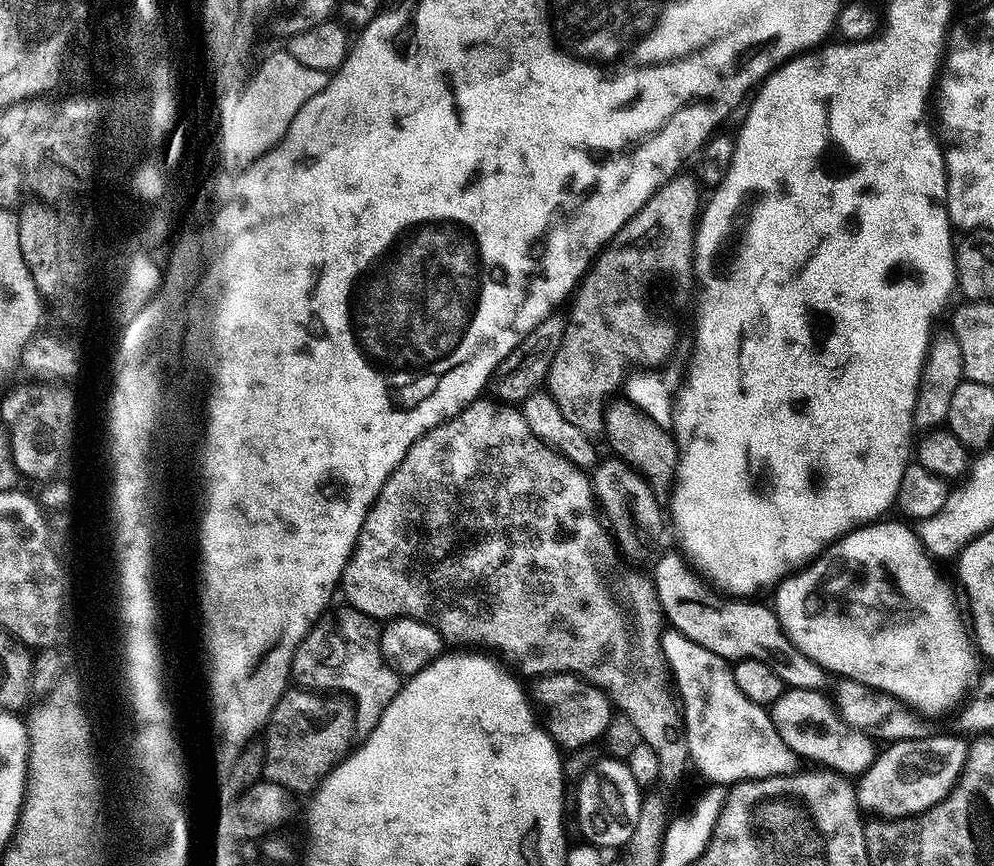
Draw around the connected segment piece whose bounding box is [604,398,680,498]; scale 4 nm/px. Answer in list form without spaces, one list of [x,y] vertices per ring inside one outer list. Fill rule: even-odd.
[[[620,398],[609,403],[608,411],[604,413],[604,436],[609,446],[620,455],[617,457],[639,472],[657,497],[667,497],[673,491],[676,470],[680,467],[680,447],[669,429],[658,426],[645,412],[629,404],[627,399]]]

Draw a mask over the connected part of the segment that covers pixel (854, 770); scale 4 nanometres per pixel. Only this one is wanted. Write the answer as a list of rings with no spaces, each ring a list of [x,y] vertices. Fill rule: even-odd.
[[[788,688],[770,705],[774,726],[780,740],[801,761],[813,760],[816,763],[813,765],[838,772],[845,778],[859,778],[876,761],[877,745],[871,736],[844,721],[835,703],[824,695],[823,691]]]

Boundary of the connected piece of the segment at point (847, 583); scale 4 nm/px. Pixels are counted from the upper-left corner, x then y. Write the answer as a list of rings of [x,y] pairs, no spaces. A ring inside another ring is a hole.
[[[887,520],[866,524],[863,528],[856,528],[854,531],[848,532],[846,535],[841,536],[839,540],[835,540],[833,544],[828,545],[819,556],[805,564],[803,568],[785,576],[774,588],[774,593],[776,592],[774,611],[780,620],[782,630],[790,638],[790,642],[794,642],[794,646],[798,650],[802,650],[802,654],[806,654],[806,658],[810,658],[818,666],[822,666],[825,672],[833,677],[857,680],[866,686],[874,686],[886,694],[897,696],[898,699],[911,705],[921,714],[944,712],[956,702],[958,704],[965,697],[966,691],[977,675],[976,660],[978,661],[978,658],[974,652],[972,654],[968,650],[970,640],[966,635],[965,625],[964,628],[960,625],[960,618],[952,606],[952,598],[944,586],[943,578],[936,576],[934,566],[936,564],[933,557],[922,550],[921,543],[917,539],[917,533],[912,528],[910,530],[906,525],[899,524],[896,520]]]

